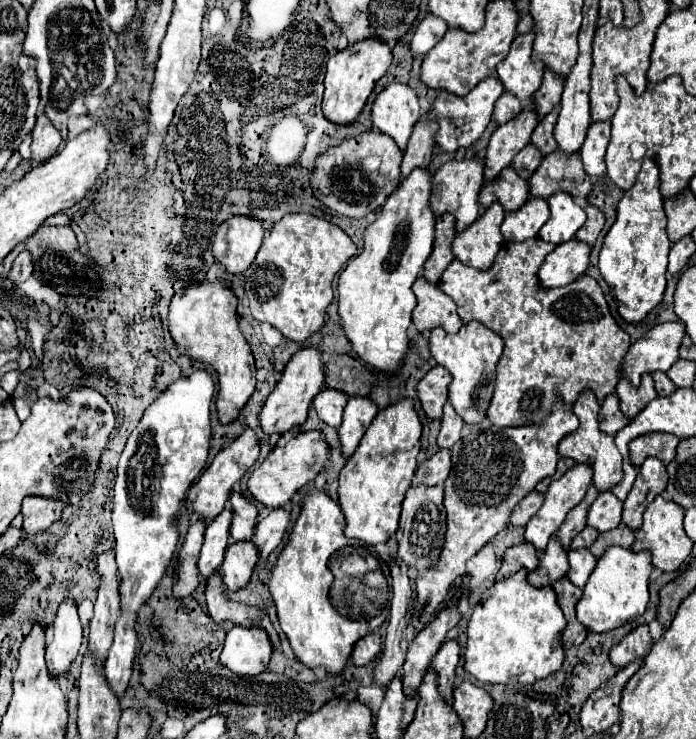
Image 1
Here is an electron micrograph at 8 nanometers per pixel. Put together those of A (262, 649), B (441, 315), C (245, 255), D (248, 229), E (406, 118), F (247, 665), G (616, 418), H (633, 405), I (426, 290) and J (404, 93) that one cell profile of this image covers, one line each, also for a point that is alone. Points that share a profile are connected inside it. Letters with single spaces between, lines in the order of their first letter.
A F
B I
C D
E J
G
H

